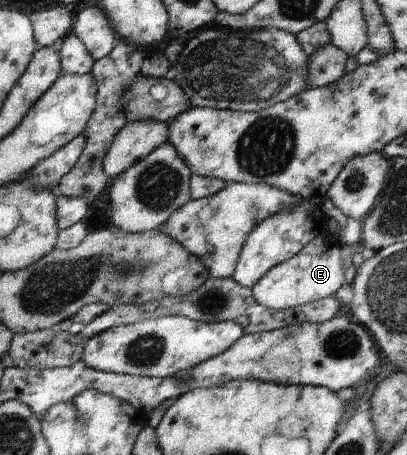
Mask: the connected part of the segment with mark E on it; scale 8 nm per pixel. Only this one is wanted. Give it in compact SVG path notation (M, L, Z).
M319 235L293 258L274 266L250 288L255 300L265 308L282 311L334 296L344 283L340 246L335 238Z

